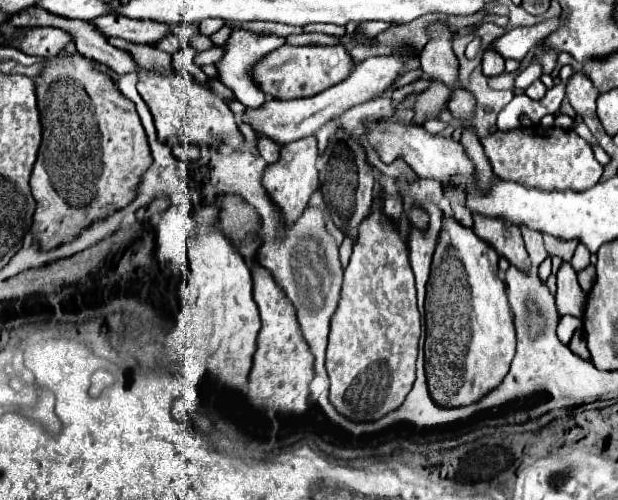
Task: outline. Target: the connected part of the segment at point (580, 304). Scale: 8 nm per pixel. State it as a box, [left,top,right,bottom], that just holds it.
[556,262,586,316]

